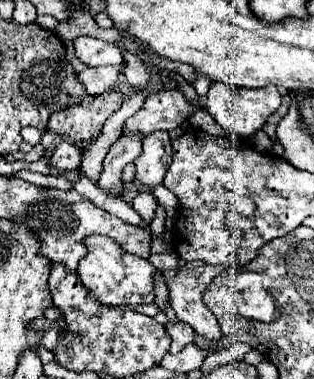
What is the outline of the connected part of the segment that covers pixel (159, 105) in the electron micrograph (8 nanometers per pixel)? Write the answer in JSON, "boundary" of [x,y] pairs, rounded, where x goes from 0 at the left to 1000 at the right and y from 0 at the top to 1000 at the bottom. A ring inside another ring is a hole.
{"boundary":[[[532,235],[500,240],[462,261],[449,277],[449,293],[436,293],[411,319],[398,319],[398,335],[385,356],[481,356],[506,340],[557,340],[576,319],[589,319],[621,293],[615,277],[602,277],[570,235]]]}

